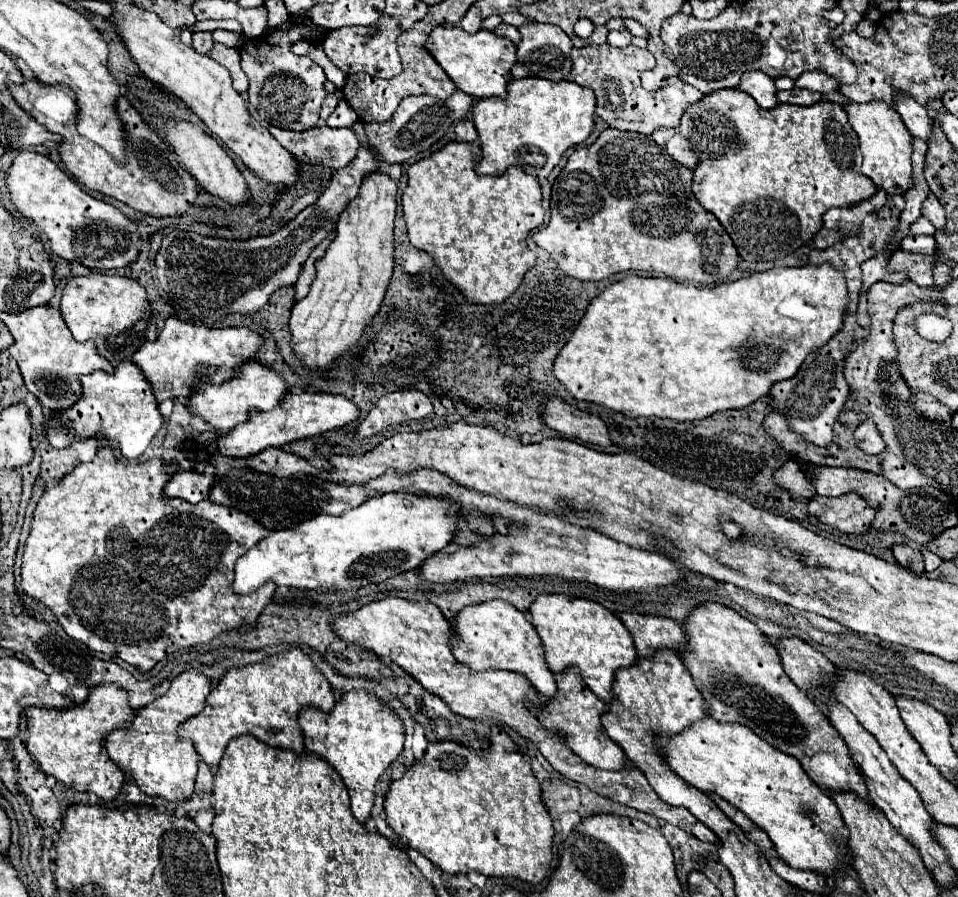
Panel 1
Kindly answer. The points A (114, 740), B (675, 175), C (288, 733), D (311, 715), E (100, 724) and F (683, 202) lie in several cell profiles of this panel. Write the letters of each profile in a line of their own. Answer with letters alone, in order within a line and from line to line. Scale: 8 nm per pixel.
A
B F
C
D
E

